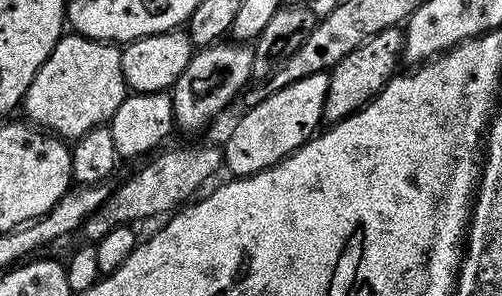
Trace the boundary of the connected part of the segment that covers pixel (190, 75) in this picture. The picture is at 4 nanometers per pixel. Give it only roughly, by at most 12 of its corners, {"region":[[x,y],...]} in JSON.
{"region":[[252,46],[200,48],[171,88],[173,118],[201,131],[250,86]]}

